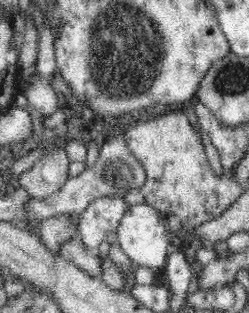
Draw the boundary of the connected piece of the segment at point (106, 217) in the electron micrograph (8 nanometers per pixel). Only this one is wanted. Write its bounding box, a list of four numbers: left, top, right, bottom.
[78,197,126,252]

